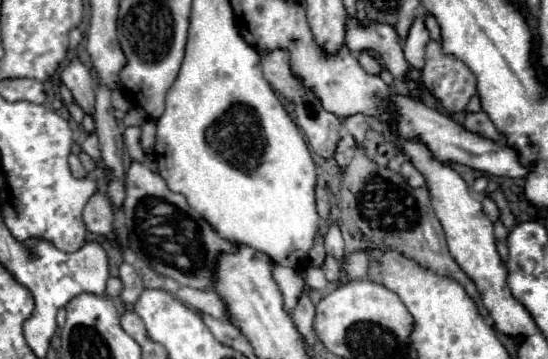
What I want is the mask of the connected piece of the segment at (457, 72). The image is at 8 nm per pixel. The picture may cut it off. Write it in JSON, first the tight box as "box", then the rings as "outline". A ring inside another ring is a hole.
{"box":[421,41,477,111],"outline":[[[437,41],[427,43],[425,65],[427,67],[423,67],[421,77],[423,85],[443,103],[447,111],[463,111],[469,99],[477,93],[477,79],[469,67],[453,55],[445,55],[441,43]]]}

